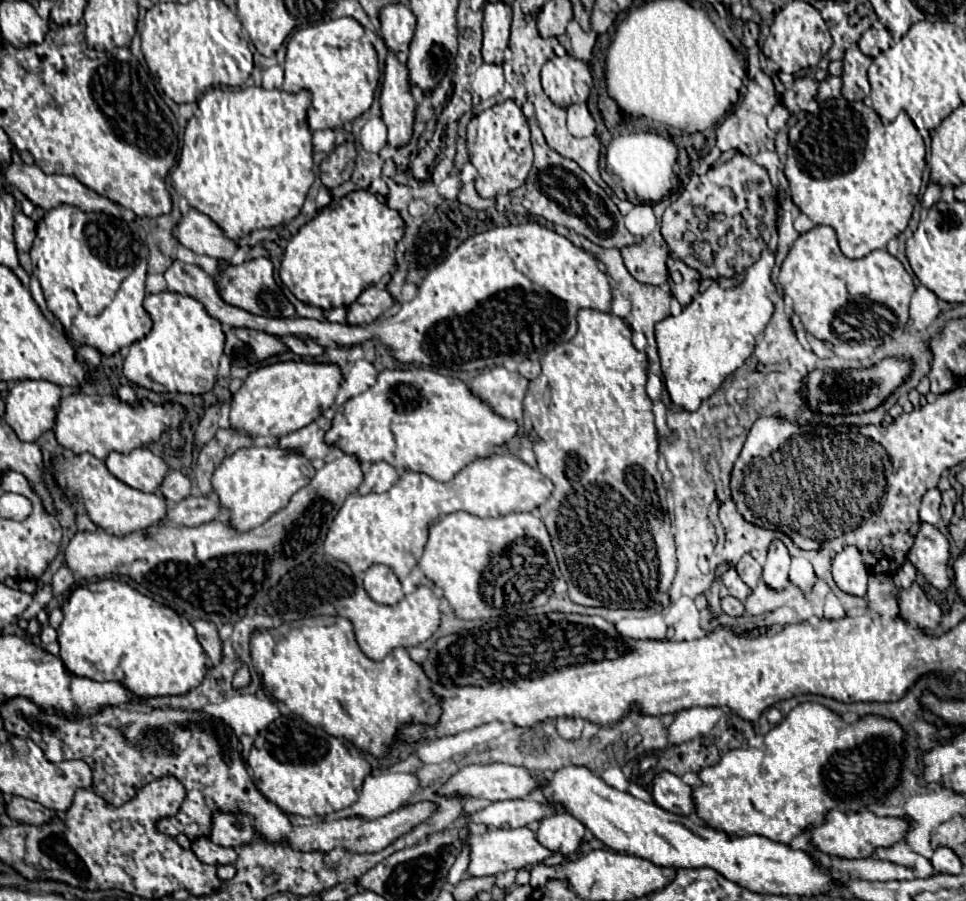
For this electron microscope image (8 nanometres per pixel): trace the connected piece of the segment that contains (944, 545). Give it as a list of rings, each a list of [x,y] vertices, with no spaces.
[[[925,522],[921,524],[921,530],[915,536],[915,544],[909,550],[907,558],[937,590],[949,588],[949,542],[935,526]]]

